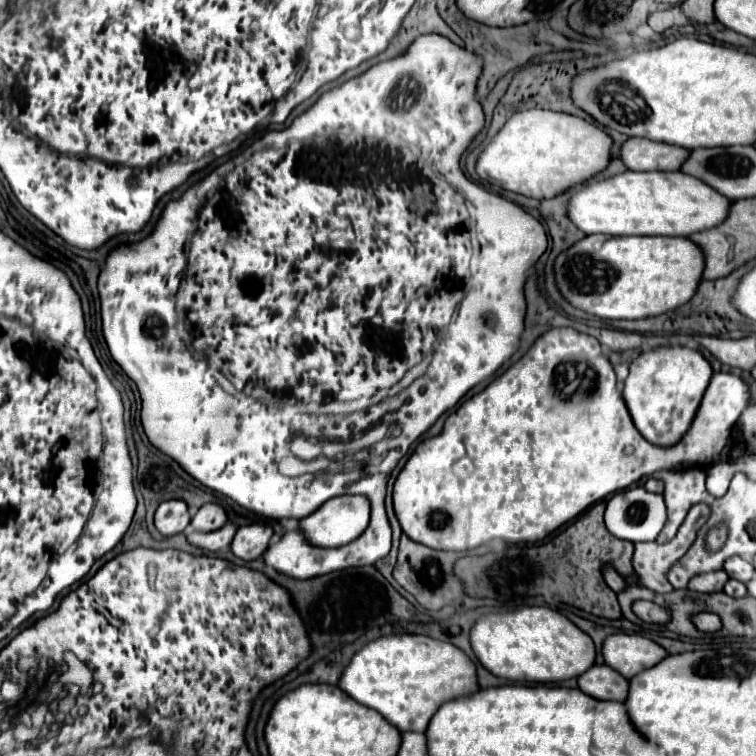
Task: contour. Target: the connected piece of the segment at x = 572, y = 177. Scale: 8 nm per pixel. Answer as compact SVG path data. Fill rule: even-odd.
M522 110L514 114L506 126L492 138L492 142L484 148L478 158L476 172L482 180L496 184L508 192L516 192L528 198L556 198L566 190L588 182L596 174L600 174L612 158L612 144L614 140L596 124L590 124L578 116L552 112L552 110Z

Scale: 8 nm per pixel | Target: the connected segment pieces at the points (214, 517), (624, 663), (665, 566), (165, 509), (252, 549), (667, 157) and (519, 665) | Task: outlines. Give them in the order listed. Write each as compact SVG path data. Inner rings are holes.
M204 504L192 518L192 528L198 532L212 532L226 524L226 512L218 504Z
M612 634L604 640L602 654L606 664L626 678L634 678L640 670L648 670L662 662L668 652L640 634Z
M674 540L666 544L656 542L638 542L632 558L634 570L638 574L636 584L652 592L666 594L672 590L666 574L674 564Z
M182 500L162 502L158 506L158 510L156 510L156 516L154 516L154 524L156 524L158 532L164 534L164 536L172 536L172 534L184 532L188 522L190 522L188 506Z
M250 524L250 526L242 526L234 540L232 540L232 552L250 562L250 560L256 560L264 554L264 550L268 548L268 542L272 538L272 528L270 526L264 526L264 524Z
M630 138L622 146L622 160L630 170L680 170L684 158L688 158L688 150L648 138Z
M526 606L514 612L486 614L472 632L470 642L478 660L496 676L514 682L562 682L578 678L592 668L596 646L592 638L564 614L548 606Z

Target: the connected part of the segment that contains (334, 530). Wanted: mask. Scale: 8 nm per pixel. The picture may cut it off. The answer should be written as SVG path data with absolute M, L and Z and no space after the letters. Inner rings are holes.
M336 496L328 500L324 506L320 506L314 514L306 516L300 522L300 530L304 532L310 544L322 548L336 548L356 540L366 530L368 522L370 522L370 502L366 496Z

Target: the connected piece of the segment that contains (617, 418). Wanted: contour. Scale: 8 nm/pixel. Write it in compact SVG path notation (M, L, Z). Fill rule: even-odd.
M552 328L548 332L544 332L534 344L532 348L516 362L512 364L504 374L500 374L494 382L490 382L482 392L478 392L476 396L472 396L470 400L462 402L458 406L458 410L450 412L450 416L444 422L444 428L438 436L426 438L422 440L416 450L412 452L412 456L408 458L406 466L402 468L402 472L396 478L394 484L394 512L396 518L402 526L402 532L424 544L424 546L432 546L436 550L456 550L456 552L466 552L472 548L482 546L484 542L492 540L492 538L502 538L506 542L518 544L518 542L540 542L544 540L548 534L552 534L556 528L560 528L562 524L570 522L572 518L576 518L580 512L584 512L588 506L592 506L598 500L604 500L606 496L628 488L630 484L638 482L642 476L650 476L658 470L670 470L676 468L680 464L710 464L716 462L716 458L724 452L724 448L728 446L728 438L730 438L730 430L734 426L734 422L738 420L738 416L742 414L742 410L746 408L750 400L750 392L748 386L742 382L742 378L728 374L728 372L720 372L714 374L710 378L710 384L704 392L704 398L700 402L700 410L696 410L696 418L692 422L692 426L688 428L688 434L684 434L684 440L680 440L676 446L654 446L648 440L642 438L642 434L636 430L628 408L622 400L622 394L616 388L616 374L612 370L612 364L608 362L608 358L602 354L600 342L596 342L596 338L582 334L574 328Z

